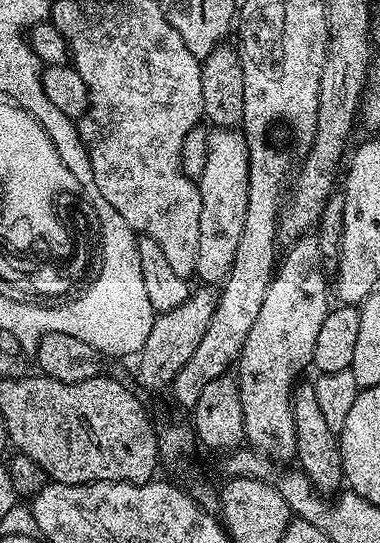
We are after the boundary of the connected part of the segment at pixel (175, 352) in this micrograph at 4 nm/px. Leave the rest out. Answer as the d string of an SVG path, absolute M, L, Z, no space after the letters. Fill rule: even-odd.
M213 287L197 288L190 292L189 298L182 305L166 313L156 314L153 318L151 335L147 335L147 343L143 343L139 354L141 362L137 365L137 381L149 393L157 393L160 389L168 390L172 386L175 375L183 371L183 363L191 359L191 354L195 352L195 347L199 347L215 315L218 290Z

